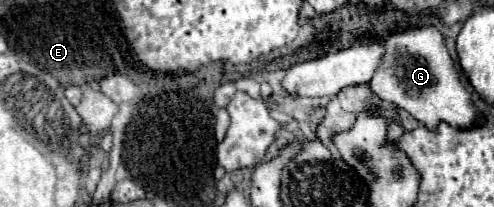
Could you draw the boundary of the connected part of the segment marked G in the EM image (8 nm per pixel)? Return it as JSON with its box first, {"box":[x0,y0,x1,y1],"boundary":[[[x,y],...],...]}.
{"box":[358,25,478,131],"boundary":[[[434,25],[392,31],[386,39],[378,39],[372,33],[362,33],[358,41],[362,45],[372,45],[376,41],[384,45],[384,61],[380,61],[380,69],[376,69],[370,81],[372,93],[382,101],[394,103],[398,109],[408,111],[420,125],[432,131],[436,131],[440,123],[448,123],[456,129],[472,127],[476,123],[478,109],[472,101],[472,93],[448,53],[444,35]]]}

